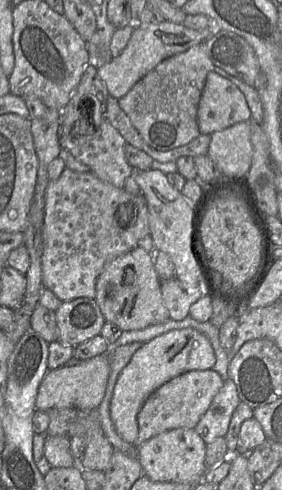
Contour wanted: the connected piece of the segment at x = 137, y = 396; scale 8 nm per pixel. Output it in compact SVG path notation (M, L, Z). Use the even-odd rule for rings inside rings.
M193 328L171 330L144 343L122 369L114 386L110 417L118 435L133 443L138 436L138 413L157 388L188 371L212 369L215 363L216 355L209 339Z

